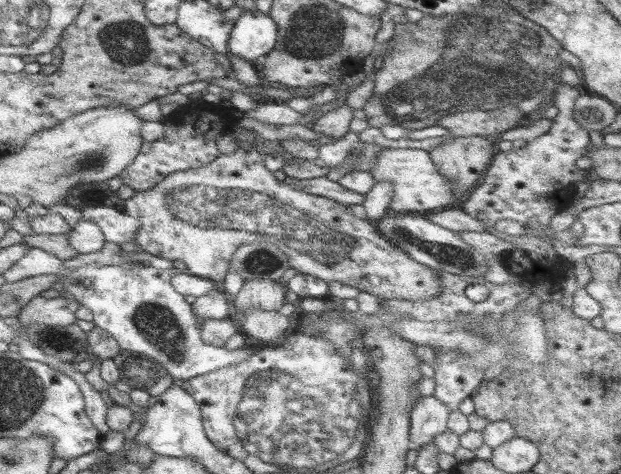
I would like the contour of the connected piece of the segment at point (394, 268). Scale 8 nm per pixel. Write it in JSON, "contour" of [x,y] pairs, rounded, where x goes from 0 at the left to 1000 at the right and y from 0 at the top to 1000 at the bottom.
{"contour":[[[382,300],[382,316],[375,323],[367,327],[351,325],[340,346],[327,350],[324,357],[298,359],[298,363],[282,363],[272,371],[266,371],[251,392],[233,403],[221,405],[211,414],[211,418],[200,422],[193,443],[201,456],[211,456],[211,460],[217,460],[221,468],[227,468],[227,479],[221,483],[214,511],[224,517],[230,530],[240,532],[240,536],[246,536],[246,540],[256,540],[256,544],[266,544],[266,549],[288,549],[288,553],[298,557],[298,574],[308,580],[319,580],[320,586],[353,595],[354,599],[361,582],[367,576],[372,538],[383,519],[404,511],[433,511],[433,515],[443,517],[461,536],[465,561],[475,568],[481,578],[510,584],[525,597],[548,595],[576,614],[591,616],[604,624],[610,635],[626,635],[628,631],[678,635],[691,633],[691,629],[697,629],[697,624],[707,620],[707,593],[702,580],[704,570],[699,572],[697,565],[668,553],[654,532],[626,517],[626,513],[610,496],[610,489],[602,481],[599,468],[594,464],[575,464],[572,456],[565,454],[565,443],[562,443],[560,437],[527,422],[527,418],[504,414],[504,409],[493,409],[488,414],[486,409],[480,409],[469,392],[457,388],[456,382],[444,380],[438,371],[438,365],[427,357],[425,338],[422,338],[414,323],[411,302],[399,304],[399,300]]]}

